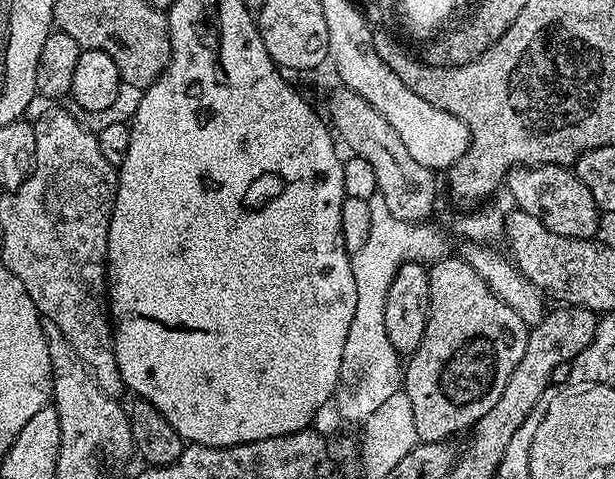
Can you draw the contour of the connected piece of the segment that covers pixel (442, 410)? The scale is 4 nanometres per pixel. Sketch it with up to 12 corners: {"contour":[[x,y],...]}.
{"contour":[[459,255],[402,369],[421,442],[498,403],[528,330]]}

